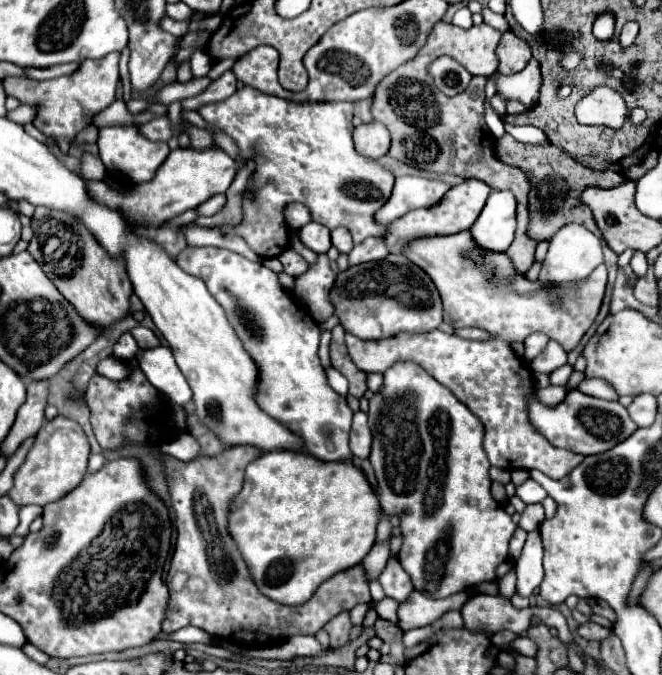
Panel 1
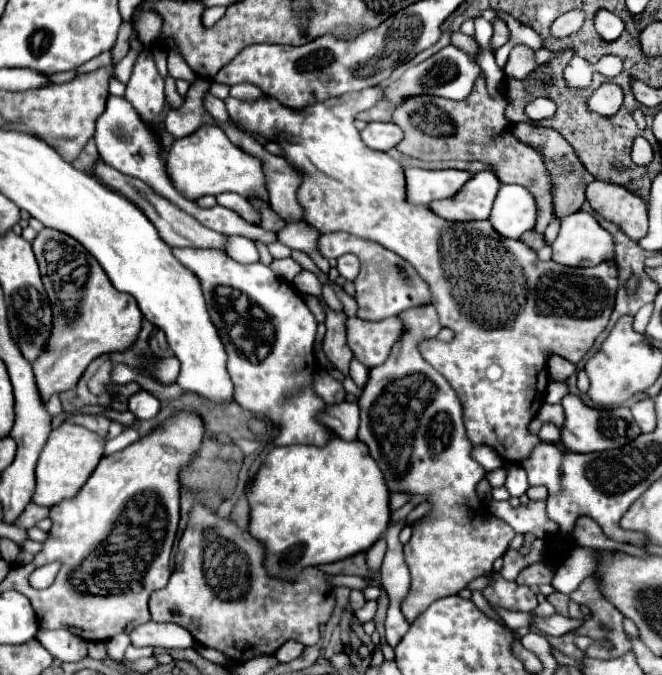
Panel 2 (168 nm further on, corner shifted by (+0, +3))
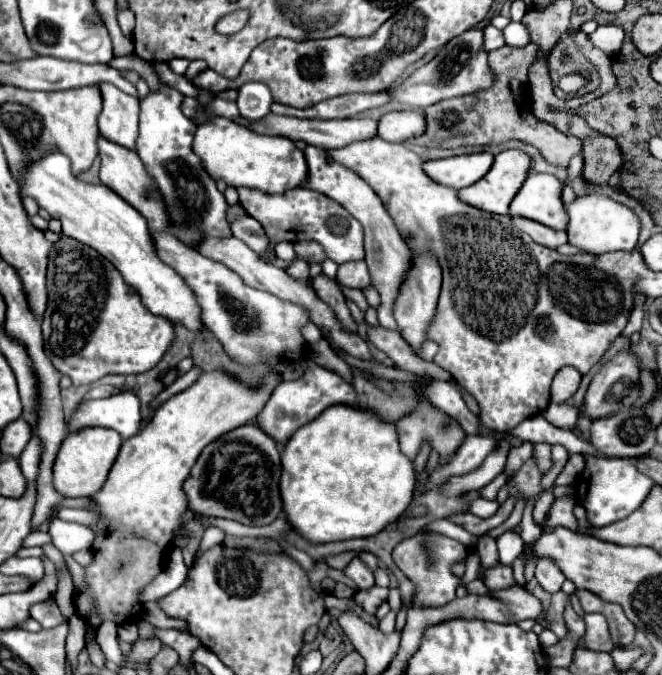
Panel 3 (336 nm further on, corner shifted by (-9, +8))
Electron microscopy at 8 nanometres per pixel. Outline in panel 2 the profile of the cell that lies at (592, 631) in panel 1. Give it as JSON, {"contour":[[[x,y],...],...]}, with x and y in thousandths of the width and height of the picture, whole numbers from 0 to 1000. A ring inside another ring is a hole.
{"contour":[[[844,908],[832,911],[832,914],[811,914],[805,920],[805,929],[826,938],[826,941],[838,941],[838,944],[847,944],[860,935],[869,935],[881,926],[881,920],[872,920],[872,917],[863,917],[863,914],[850,914]]]}

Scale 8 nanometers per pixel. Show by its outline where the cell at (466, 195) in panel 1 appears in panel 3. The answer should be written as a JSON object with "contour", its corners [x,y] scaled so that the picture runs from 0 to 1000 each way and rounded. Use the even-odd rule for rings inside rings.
{"contour":[[[758,222],[746,234],[746,243],[743,243],[740,255],[728,267],[722,267],[719,273],[695,281],[695,296],[701,296],[704,302],[710,302],[716,308],[725,308],[731,314],[767,317],[767,305],[770,305],[773,293],[782,287],[782,281],[789,279],[792,267],[798,264],[801,246],[804,246],[804,234],[795,225],[789,225],[789,222]]]}

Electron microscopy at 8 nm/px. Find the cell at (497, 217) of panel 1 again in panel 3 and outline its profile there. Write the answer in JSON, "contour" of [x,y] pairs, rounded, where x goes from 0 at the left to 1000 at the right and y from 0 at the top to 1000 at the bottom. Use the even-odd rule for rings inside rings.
{"contour":[[[804,255],[770,302],[770,323],[792,320],[837,341],[855,341],[858,314],[849,299],[852,267],[837,258]]]}

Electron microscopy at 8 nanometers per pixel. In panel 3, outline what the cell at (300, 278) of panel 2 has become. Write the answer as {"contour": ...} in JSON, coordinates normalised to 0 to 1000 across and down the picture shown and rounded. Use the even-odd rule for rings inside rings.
{"contour":[[[480,406],[474,415],[471,415],[471,427],[477,430],[480,441],[489,444],[492,450],[498,450],[498,456],[508,462],[511,474],[526,486],[526,489],[538,489],[538,477],[532,474],[529,462],[526,462],[526,453],[523,453],[523,441],[517,436],[517,430],[511,427],[511,421],[505,415],[498,415],[495,409],[489,406]]]}

